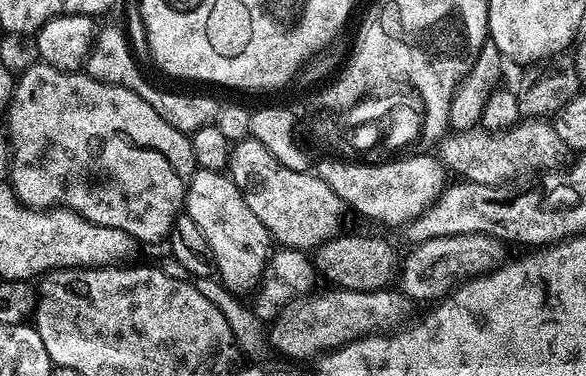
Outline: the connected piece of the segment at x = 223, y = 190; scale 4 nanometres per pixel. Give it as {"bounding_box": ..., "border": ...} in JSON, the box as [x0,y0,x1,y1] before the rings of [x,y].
{"bounding_box":[184,170,271,297],"border":[[[194,170],[185,192],[184,210],[191,217],[191,221],[195,221],[195,225],[199,225],[199,229],[203,229],[203,237],[207,237],[207,245],[211,245],[213,265],[222,286],[238,297],[244,296],[244,291],[251,290],[250,292],[252,292],[265,274],[265,265],[271,254],[271,246],[269,247],[271,236],[263,225],[263,221],[259,221],[259,217],[255,217],[255,213],[251,213],[247,201],[243,201],[243,193],[234,185],[233,180],[225,171]]]}

